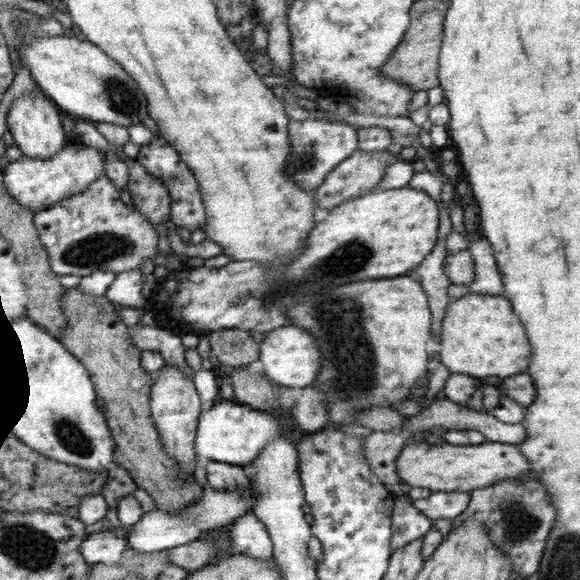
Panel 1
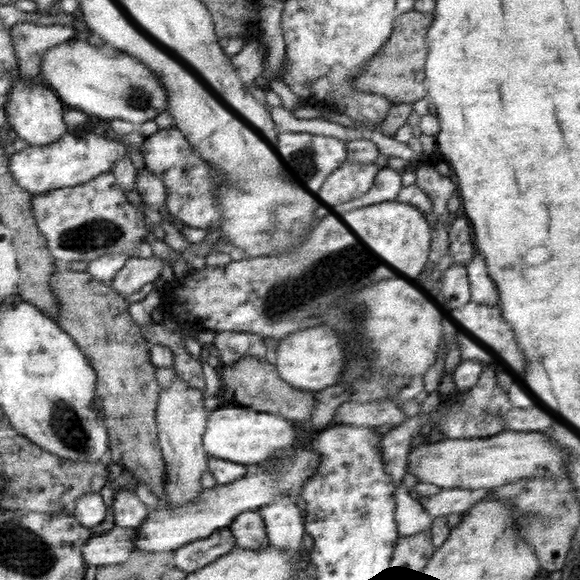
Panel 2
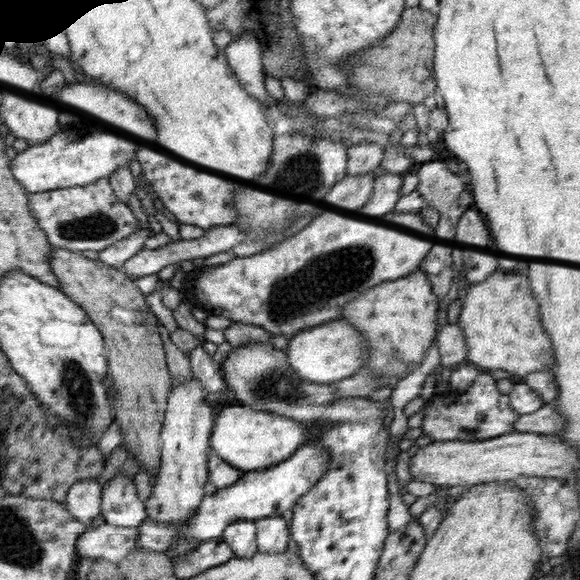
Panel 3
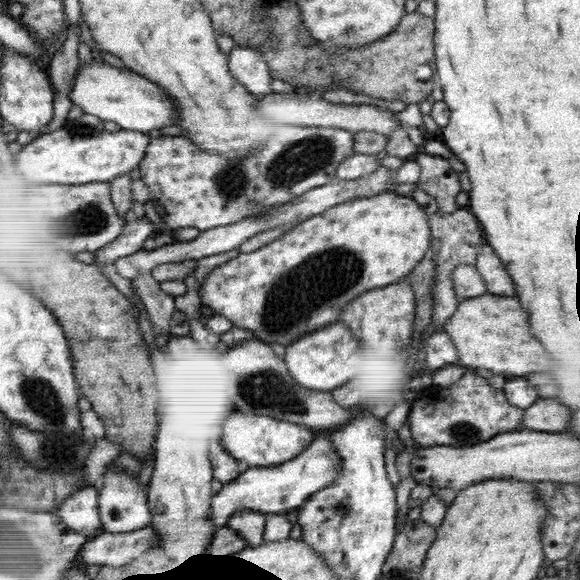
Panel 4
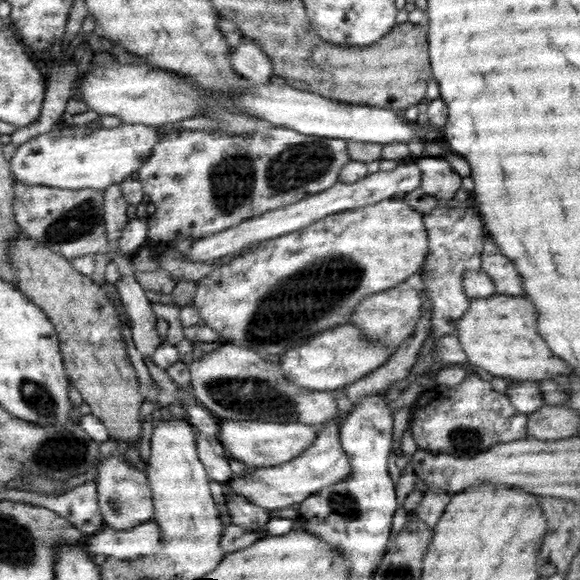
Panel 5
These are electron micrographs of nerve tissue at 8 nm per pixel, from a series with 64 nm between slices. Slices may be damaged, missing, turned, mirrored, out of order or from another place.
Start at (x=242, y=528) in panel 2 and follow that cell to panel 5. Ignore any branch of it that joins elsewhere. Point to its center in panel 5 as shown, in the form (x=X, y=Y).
(x=243, y=514)

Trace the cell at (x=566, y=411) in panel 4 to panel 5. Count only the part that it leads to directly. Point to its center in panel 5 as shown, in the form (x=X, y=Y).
(x=550, y=423)

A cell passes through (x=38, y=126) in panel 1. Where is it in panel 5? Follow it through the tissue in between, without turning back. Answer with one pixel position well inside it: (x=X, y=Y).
(x=15, y=89)

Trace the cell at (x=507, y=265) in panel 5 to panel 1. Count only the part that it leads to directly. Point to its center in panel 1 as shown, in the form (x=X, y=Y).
(x=488, y=282)

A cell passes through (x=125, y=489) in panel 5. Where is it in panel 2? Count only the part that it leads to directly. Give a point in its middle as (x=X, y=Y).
(x=128, y=512)

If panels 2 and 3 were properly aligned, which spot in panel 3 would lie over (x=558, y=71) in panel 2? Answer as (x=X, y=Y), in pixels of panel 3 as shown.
(x=562, y=73)

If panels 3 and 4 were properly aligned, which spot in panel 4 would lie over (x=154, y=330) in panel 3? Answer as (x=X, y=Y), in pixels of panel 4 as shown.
(x=141, y=343)

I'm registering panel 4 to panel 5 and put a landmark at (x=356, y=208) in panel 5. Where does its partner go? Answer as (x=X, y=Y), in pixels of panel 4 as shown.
(x=357, y=202)

